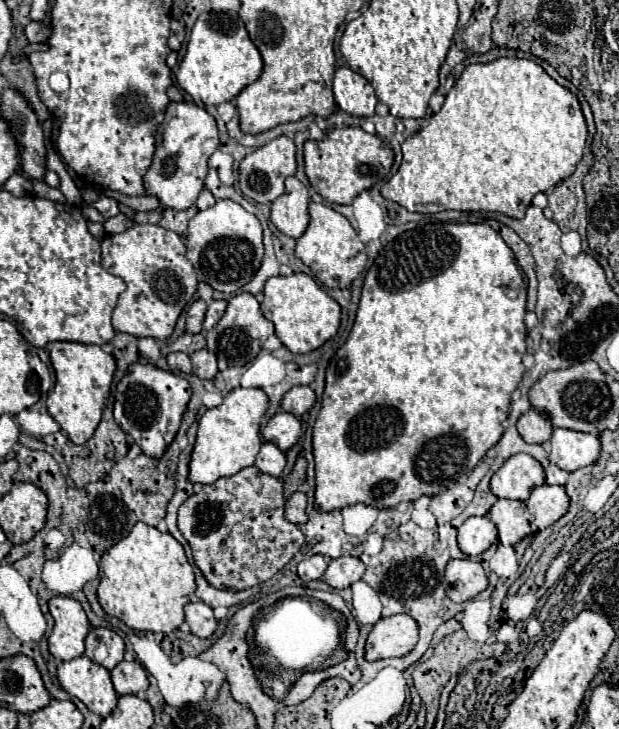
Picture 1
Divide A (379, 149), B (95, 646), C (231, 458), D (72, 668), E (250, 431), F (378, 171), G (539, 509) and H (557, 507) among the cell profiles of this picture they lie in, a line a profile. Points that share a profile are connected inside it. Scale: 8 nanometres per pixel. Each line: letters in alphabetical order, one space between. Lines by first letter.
A F
B
C E
D
G H

